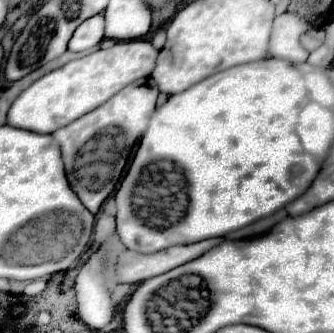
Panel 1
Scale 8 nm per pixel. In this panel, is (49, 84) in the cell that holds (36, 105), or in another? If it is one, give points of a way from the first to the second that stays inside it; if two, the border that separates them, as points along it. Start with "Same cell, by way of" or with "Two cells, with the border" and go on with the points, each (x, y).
Same cell, by way of (42, 95)

